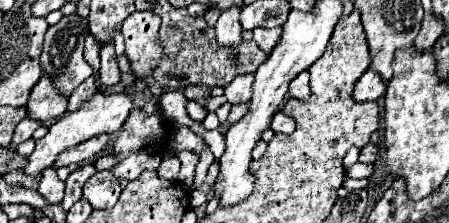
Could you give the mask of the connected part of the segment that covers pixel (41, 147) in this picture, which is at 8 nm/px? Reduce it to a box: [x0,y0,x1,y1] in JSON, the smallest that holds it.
[22,92,132,176]

